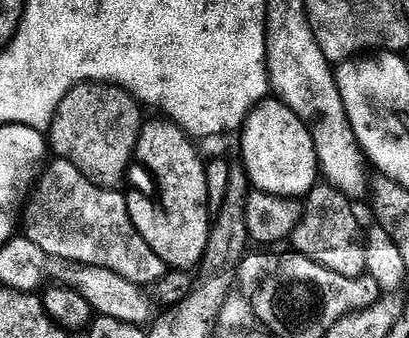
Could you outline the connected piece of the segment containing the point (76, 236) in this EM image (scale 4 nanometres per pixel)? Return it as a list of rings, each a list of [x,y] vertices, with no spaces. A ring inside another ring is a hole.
[[[54,158],[51,166],[41,171],[44,180],[42,200],[48,196],[48,216],[52,212],[54,220],[48,220],[48,232],[40,234],[34,230],[33,244],[40,248],[52,248],[56,242],[56,230],[70,230],[72,246],[86,246],[86,258],[102,258],[104,269],[111,269],[125,280],[132,281],[143,288],[150,288],[165,277],[168,267],[166,263],[152,252],[152,248],[140,236],[140,232],[132,224],[132,216],[128,212],[126,194],[117,189],[105,190],[102,186],[92,184],[88,176],[84,176],[71,162],[63,158]],[[52,198],[52,200],[50,200]],[[100,232],[100,234],[96,234]]]

